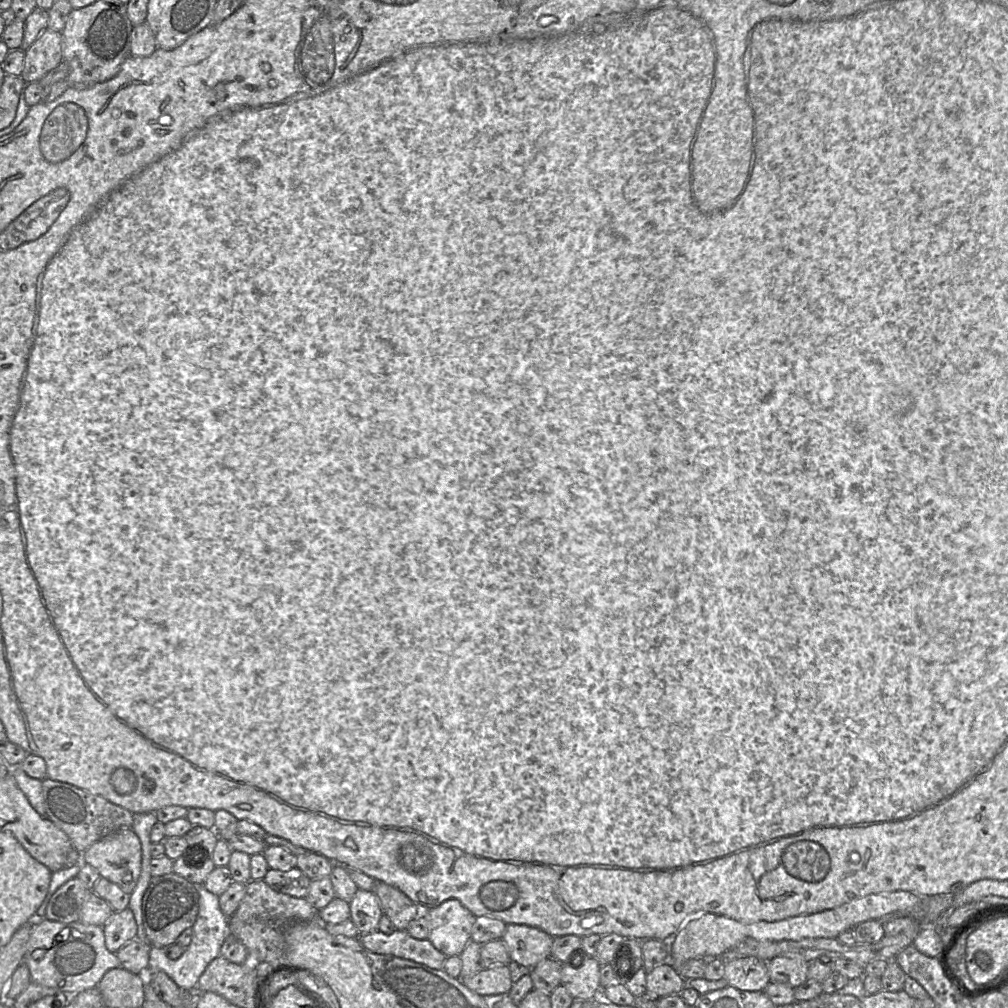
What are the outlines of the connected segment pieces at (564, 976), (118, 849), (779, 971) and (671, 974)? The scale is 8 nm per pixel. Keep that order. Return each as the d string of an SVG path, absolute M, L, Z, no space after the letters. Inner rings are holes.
M575 953L567 963L562 964L561 985L566 988L575 1000L594 1000L600 996L600 967L601 965L594 957L583 953Z
M122 828L107 835L82 854L83 862L128 894L133 892L137 884L141 860L141 842L131 828Z
M777 956L767 961L771 982L789 984L793 988L808 980L809 962L800 956Z
M670 961L656 966L647 973L646 993L656 997L680 994L686 985L686 980L679 975Z

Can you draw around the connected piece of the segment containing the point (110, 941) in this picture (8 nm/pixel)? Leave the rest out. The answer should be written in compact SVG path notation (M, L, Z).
M127 907L122 911L113 912L104 924L103 931L106 948L116 953L137 935L137 924L132 910Z

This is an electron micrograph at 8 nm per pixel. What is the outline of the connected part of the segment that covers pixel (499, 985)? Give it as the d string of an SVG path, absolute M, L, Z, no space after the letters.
M498 964L483 968L471 977L463 978L462 983L480 996L506 994L513 983L508 964Z

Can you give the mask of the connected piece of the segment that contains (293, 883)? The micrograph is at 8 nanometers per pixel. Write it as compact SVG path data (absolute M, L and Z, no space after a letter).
M298 867L288 871L269 868L263 880L273 890L297 898L306 898L311 882Z

